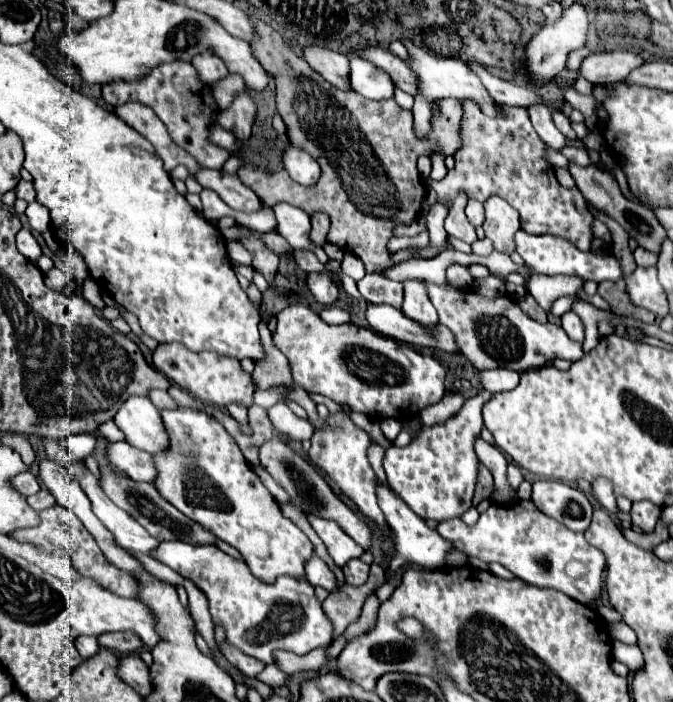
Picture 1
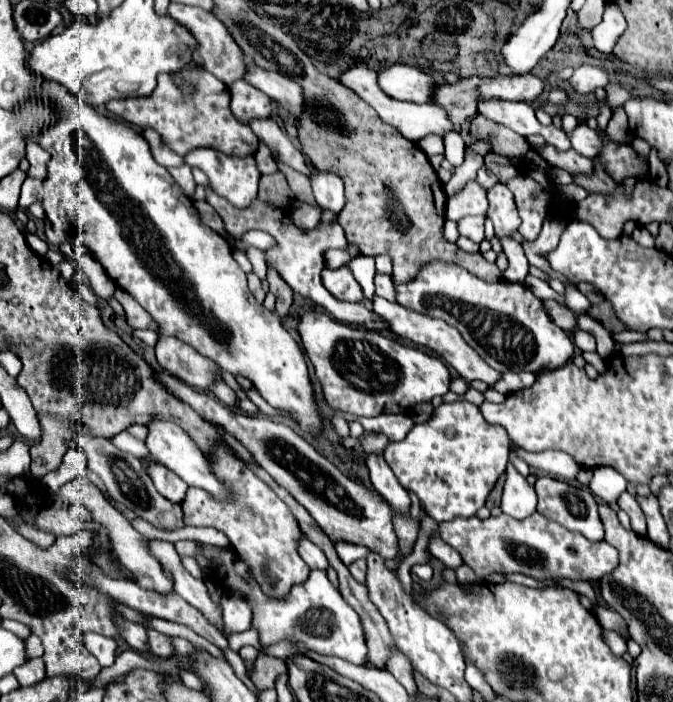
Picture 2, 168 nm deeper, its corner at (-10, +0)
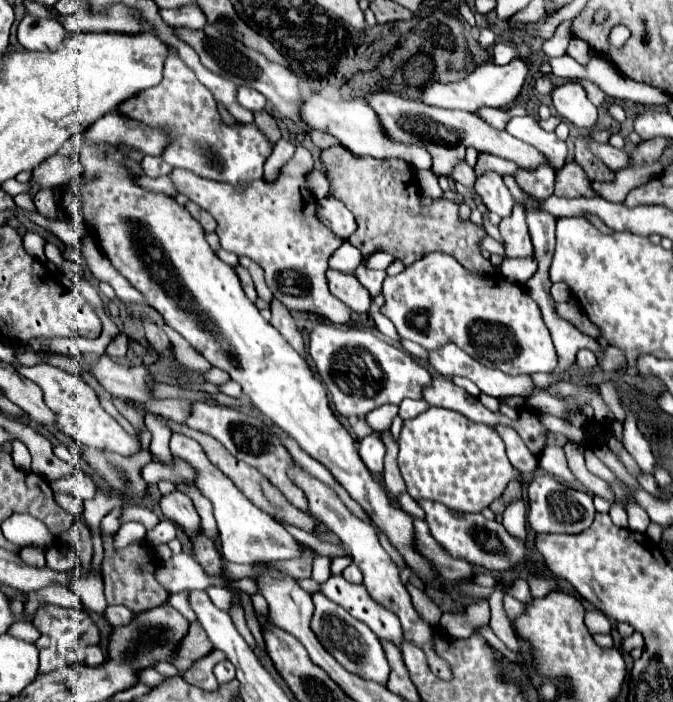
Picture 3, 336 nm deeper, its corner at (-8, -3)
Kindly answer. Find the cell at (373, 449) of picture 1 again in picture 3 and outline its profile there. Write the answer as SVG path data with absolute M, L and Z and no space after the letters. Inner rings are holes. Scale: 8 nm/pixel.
M212 367L209 371L207 371L204 376L208 382L214 383L216 385L222 385L230 380L230 376L227 372L215 367Z

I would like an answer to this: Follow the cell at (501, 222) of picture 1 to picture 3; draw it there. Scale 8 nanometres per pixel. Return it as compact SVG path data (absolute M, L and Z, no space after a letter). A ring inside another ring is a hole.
M484 172L482 176L476 178L474 190L482 196L482 200L490 212L500 214L502 218L510 216L516 200L512 200L512 194L508 192L508 186L504 184L500 174Z

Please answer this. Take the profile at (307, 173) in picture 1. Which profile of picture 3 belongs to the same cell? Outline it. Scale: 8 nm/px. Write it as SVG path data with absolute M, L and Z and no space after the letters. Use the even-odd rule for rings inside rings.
M336 198L318 200L316 216L326 228L330 228L334 232L334 236L338 236L342 240L348 240L348 236L356 230L352 212L344 206L344 202L340 202Z

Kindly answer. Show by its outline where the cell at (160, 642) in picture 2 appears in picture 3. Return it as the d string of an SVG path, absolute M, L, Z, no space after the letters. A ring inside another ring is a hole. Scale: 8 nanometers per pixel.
M194 620L190 624L190 632L188 636L182 640L178 652L176 652L176 658L174 658L174 666L178 670L188 670L192 668L194 662L198 662L200 658L208 656L212 652L212 642L208 640L204 628L200 626L198 620Z

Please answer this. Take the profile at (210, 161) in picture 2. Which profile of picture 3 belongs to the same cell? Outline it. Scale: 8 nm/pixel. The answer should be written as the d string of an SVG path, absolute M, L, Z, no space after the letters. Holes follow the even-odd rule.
M168 46L168 50L164 80L146 92L138 92L136 98L128 98L126 104L118 106L118 110L146 126L160 128L170 136L170 144L166 144L162 160L172 168L182 168L200 178L232 186L262 178L262 166L272 154L274 144L256 128L256 124L224 124L210 90L196 78L194 70L182 62L174 46Z

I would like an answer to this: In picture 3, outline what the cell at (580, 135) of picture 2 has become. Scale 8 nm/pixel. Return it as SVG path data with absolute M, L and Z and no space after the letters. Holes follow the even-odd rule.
M590 142L590 150L614 172L630 166L630 156L626 154L626 150L618 150L618 148L612 148L610 144L596 144L596 142Z

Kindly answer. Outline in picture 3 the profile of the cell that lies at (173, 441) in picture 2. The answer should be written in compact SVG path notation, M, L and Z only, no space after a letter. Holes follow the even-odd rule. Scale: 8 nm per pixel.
M174 432L172 440L170 440L170 450L174 456L180 456L182 460L190 462L196 472L198 478L194 480L194 484L200 488L200 492L214 504L214 516L218 522L218 532L220 532L220 540L222 540L222 552L224 558L228 562L236 562L236 564L268 564L274 560L288 560L288 558L296 558L300 556L300 546L298 542L286 532L286 528L274 520L270 514L266 514L264 510L256 508L234 484L228 476L224 476L220 470L216 470L208 458L204 456L200 444L184 434Z

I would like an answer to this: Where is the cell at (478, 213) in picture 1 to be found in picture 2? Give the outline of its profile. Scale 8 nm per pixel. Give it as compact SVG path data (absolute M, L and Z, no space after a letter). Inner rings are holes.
M468 183L460 193L456 193L452 199L446 203L446 219L458 221L466 215L480 215L486 217L488 201L486 201L486 191L476 183Z

